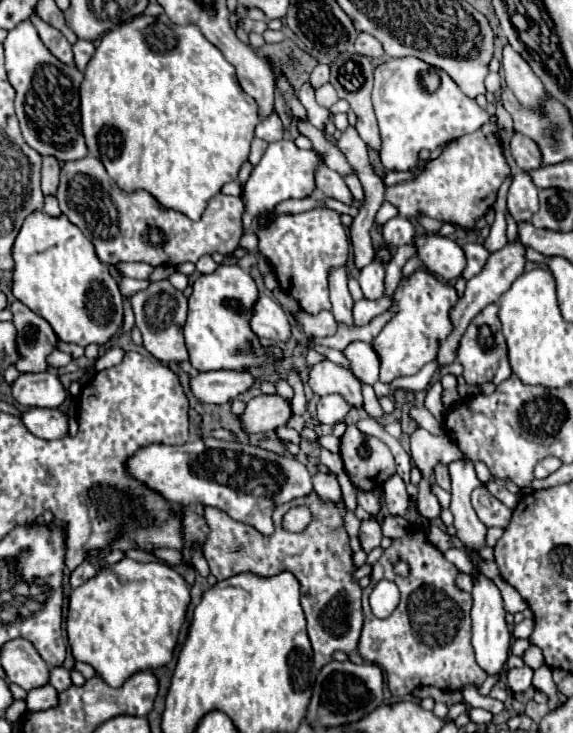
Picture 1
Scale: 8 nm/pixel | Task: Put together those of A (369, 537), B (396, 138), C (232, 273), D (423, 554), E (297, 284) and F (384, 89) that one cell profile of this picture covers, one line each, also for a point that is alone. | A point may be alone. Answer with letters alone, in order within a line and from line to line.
A
B F
C
D
E

